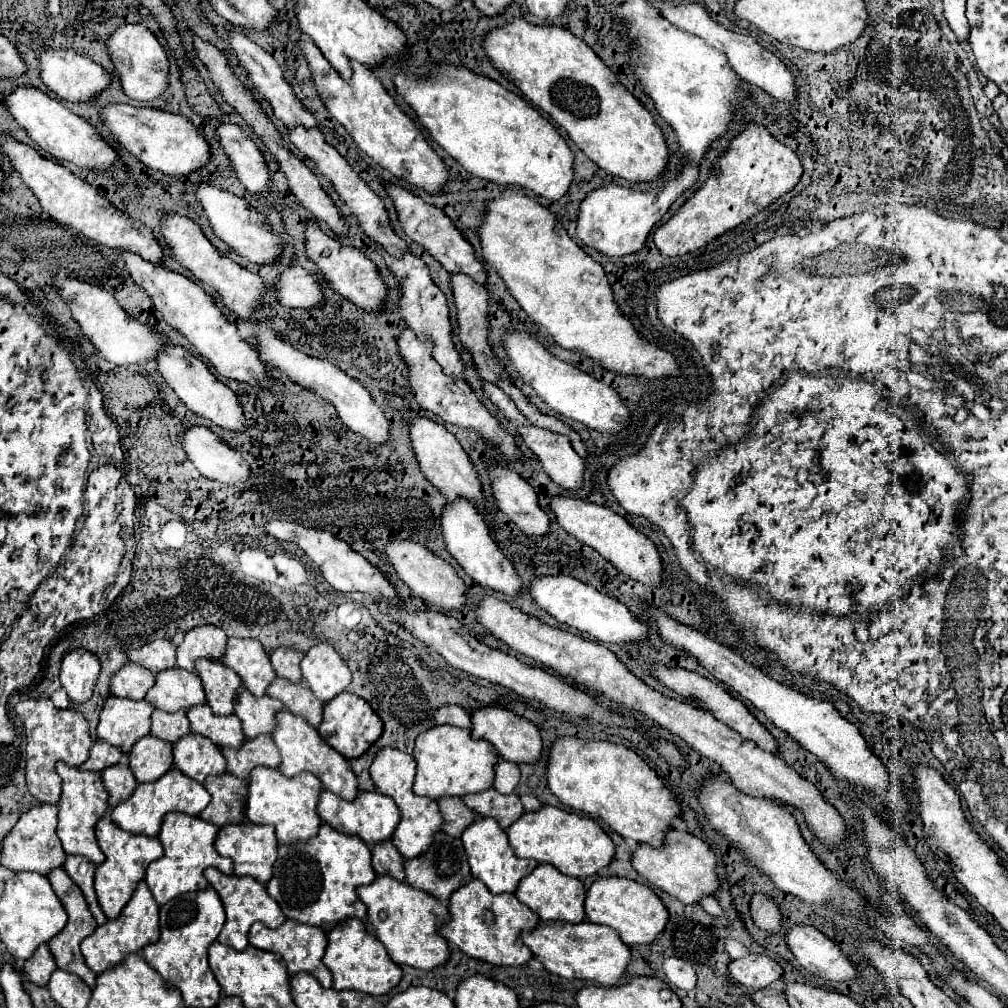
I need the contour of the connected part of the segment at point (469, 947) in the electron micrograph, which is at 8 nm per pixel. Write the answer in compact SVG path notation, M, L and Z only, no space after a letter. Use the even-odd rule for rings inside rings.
M471 880L471 884L461 886L457 892L453 892L449 900L449 914L451 918L439 930L439 934L467 956L489 962L493 966L525 966L531 960L533 954L523 944L521 932L533 930L539 922L539 916L535 916L525 904L521 904L515 894L491 894L481 880ZM487 910L493 914L493 924L485 924L483 920L483 914Z

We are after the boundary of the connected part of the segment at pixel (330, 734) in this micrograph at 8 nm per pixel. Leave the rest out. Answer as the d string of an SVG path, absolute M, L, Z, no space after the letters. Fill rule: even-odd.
M341 692L331 702L327 702L323 710L325 710L323 712L323 722L317 730L323 736L323 740L327 744L331 744L345 758L363 756L369 750L369 746L375 744L377 738L383 734L383 722L379 720L379 716L375 716L375 712L371 712L371 706L355 694Z

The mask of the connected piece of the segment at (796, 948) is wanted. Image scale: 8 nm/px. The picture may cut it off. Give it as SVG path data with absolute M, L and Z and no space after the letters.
M813 926L789 928L785 934L785 942L795 954L797 962L811 974L837 982L853 980L859 974L849 956Z

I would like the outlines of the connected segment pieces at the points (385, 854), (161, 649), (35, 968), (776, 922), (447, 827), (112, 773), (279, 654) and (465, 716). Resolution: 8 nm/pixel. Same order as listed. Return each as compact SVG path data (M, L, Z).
M383 842L383 844L375 844L371 848L373 854L373 868L375 872L381 876L391 876L399 882L405 882L405 872L403 872L403 856L399 854L399 850L391 844L391 842Z
M153 640L143 648L129 652L129 660L149 668L155 674L175 668L175 644L171 640Z
M41 944L39 950L23 964L23 974L27 976L29 982L33 982L37 986L47 986L49 978L55 970L57 970L57 964L55 964L47 944Z
M755 892L751 898L751 916L757 928L769 932L769 934L777 934L783 932L783 914L779 910L779 906L773 902L771 894L763 894L763 892Z
M441 798L439 808L445 818L443 832L449 836L461 838L463 830L475 820L475 812L471 812L471 808L467 808L461 798Z
M123 764L105 768L101 772L101 778L103 778L105 788L109 790L109 806L111 808L115 808L123 800L127 800L137 788L137 780L135 780L133 772L129 770L129 766L123 766Z
M277 648L271 654L271 664L273 664L273 670L277 672L277 676L293 680L297 684L297 682L301 682L301 668L299 668L301 658L303 658L303 652L299 652L299 650Z
M441 706L435 714L435 720L437 720L437 724L471 728L471 714L461 706Z

